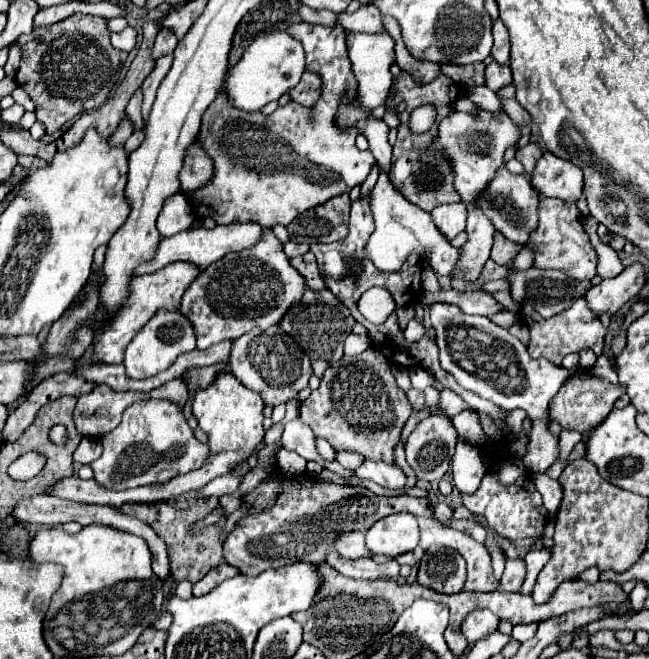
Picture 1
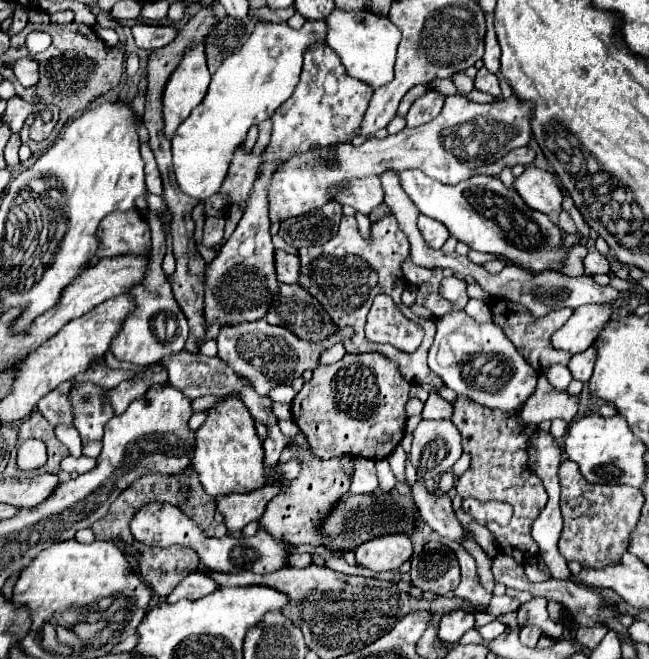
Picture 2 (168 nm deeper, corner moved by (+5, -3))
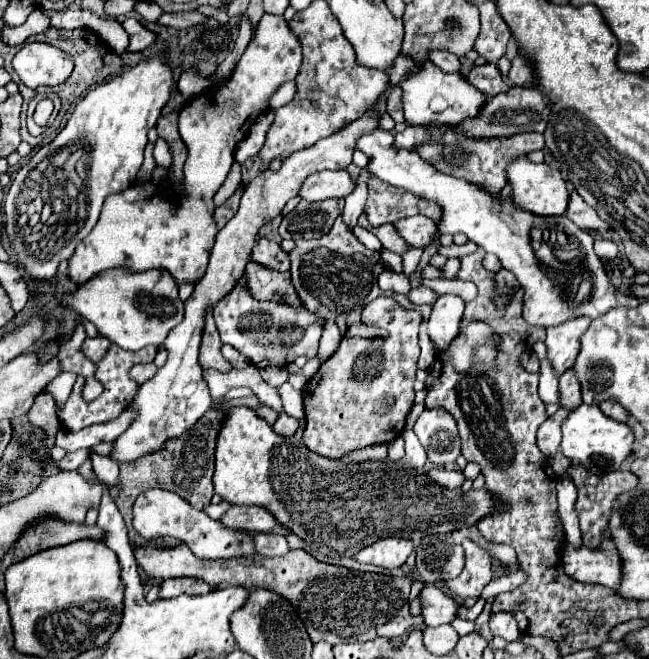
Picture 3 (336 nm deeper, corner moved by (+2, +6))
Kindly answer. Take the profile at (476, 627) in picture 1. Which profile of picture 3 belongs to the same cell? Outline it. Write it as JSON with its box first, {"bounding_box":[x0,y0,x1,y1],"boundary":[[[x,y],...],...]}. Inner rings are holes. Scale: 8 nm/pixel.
{"bounding_box":[417,585,457,627],"boundary":[[[423,585],[417,597],[421,599],[421,617],[425,625],[439,627],[443,623],[451,623],[457,617],[457,601],[435,585]]]}

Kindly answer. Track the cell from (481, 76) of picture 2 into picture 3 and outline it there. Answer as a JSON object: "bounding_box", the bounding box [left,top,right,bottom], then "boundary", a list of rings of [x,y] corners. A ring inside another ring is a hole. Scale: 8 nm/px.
{"bounding_box":[467,63,509,97],"boundary":[[[485,63],[481,67],[473,67],[467,81],[489,97],[495,97],[499,93],[509,91],[509,85],[503,81],[503,75],[499,73],[497,65],[491,65],[491,63]]]}

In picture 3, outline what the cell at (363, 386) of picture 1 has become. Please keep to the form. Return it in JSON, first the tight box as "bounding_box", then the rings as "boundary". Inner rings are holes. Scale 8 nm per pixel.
{"bounding_box":[303,309,421,457],"boundary":[[[403,309],[403,329],[401,339],[343,339],[339,349],[321,365],[321,369],[309,379],[305,385],[305,429],[303,429],[303,441],[305,445],[323,455],[323,457],[343,457],[355,449],[379,445],[379,443],[391,443],[395,437],[403,433],[405,417],[413,407],[413,383],[417,373],[417,359],[419,359],[419,325],[421,325],[421,313],[417,311],[405,311]]]}

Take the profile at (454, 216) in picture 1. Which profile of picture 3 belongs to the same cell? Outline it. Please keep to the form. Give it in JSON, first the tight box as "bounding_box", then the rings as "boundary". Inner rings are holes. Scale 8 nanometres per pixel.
{"bounding_box":[393,215,437,247],"boundary":[[[413,215],[413,217],[405,217],[399,219],[397,223],[393,223],[395,231],[399,237],[403,237],[405,243],[409,243],[411,247],[427,247],[431,245],[431,237],[437,231],[437,223],[431,221],[429,217],[423,215]]]}

